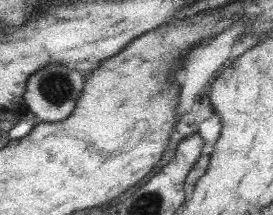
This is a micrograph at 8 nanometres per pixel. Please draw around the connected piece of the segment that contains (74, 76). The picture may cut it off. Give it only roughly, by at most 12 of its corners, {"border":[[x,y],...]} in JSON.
{"border":[[59,63],[27,79],[35,123],[69,117],[85,74]]}

